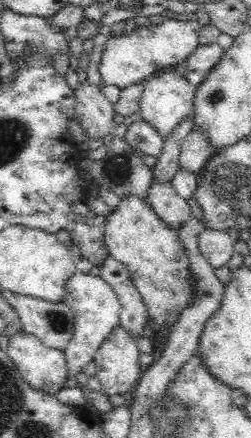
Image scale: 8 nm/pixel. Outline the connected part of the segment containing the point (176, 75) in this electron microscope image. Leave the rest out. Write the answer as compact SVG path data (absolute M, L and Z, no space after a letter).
M162 69L143 86L138 111L141 118L165 141L192 114L195 91L196 86L191 85L179 69Z

